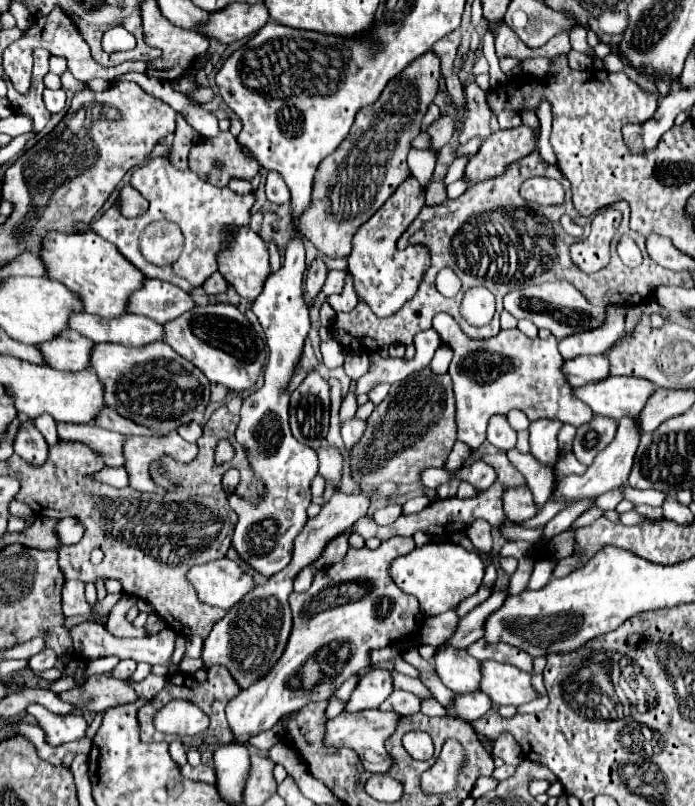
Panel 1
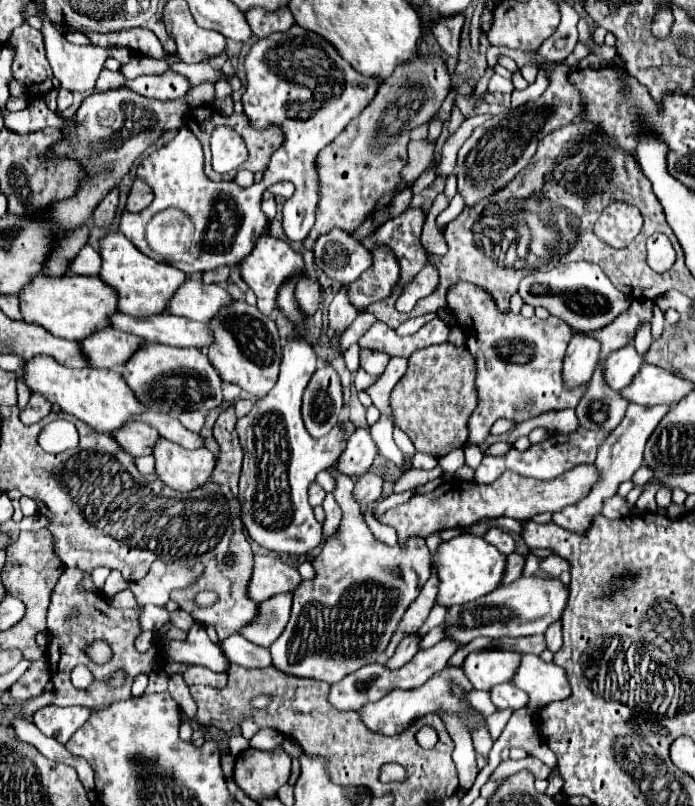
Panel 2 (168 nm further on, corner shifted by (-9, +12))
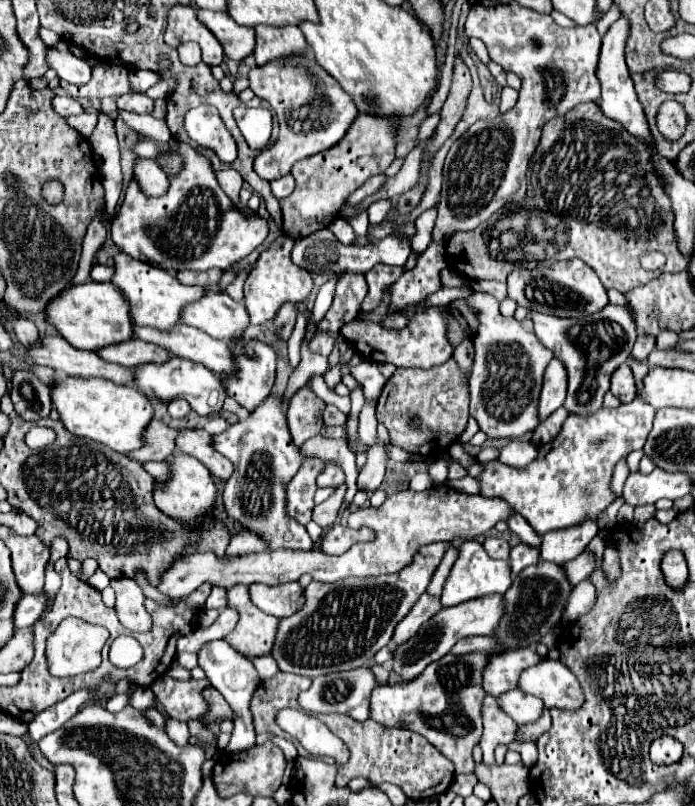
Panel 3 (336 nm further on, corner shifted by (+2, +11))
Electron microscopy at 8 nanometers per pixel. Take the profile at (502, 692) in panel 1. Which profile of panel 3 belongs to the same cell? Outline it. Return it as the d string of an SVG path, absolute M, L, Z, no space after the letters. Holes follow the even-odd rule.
M544 659L536 667L522 671L518 689L544 701L548 709L578 709L584 701L574 673L560 661Z

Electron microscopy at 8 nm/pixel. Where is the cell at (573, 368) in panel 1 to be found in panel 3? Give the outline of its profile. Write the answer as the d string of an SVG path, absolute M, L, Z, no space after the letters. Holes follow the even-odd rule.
M622 363L614 373L612 373L612 383L610 383L612 395L616 395L622 403L630 403L636 395L636 383L630 367Z

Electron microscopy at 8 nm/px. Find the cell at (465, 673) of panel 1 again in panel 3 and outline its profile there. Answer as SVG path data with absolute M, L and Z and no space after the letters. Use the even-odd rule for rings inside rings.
M520 647L500 655L492 655L484 667L482 687L488 695L498 697L500 693L512 691L518 687L518 677L526 667L532 667L540 661L534 647Z

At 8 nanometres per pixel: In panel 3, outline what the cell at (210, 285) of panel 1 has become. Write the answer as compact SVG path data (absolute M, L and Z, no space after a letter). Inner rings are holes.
M208 269L208 271L180 271L178 281L184 285L202 285L202 287L214 287L220 281L222 271L220 269Z

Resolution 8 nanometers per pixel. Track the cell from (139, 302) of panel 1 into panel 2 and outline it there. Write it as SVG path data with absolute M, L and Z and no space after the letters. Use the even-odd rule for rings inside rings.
M187 280L171 300L171 312L197 322L211 322L223 308L235 300L219 284L203 284L201 280Z

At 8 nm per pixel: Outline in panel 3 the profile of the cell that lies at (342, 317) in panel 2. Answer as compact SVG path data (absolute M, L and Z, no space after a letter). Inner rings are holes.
M320 331L320 333L316 333L316 337L310 341L310 349L316 351L316 353L320 353L320 355L324 355L324 357L328 357L330 351L334 349L334 341L336 341L336 337L328 335L328 331L326 331L326 333Z

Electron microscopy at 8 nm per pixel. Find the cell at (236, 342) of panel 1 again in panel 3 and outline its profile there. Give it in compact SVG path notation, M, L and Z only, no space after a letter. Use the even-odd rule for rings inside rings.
M234 339L234 349L232 355L236 359L236 375L220 375L228 397L236 399L242 407L248 411L254 411L270 393L274 387L274 375L276 375L276 353L272 351L270 345L258 341L258 339Z

